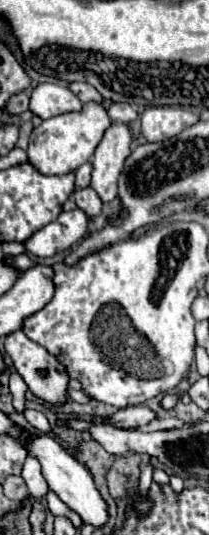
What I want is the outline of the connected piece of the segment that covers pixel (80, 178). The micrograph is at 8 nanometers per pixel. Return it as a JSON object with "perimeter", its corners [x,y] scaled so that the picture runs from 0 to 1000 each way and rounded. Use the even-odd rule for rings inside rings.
{"perimeter":[[[407,305],[359,320],[359,353],[426,350],[426,338],[435,338],[435,305]]]}

